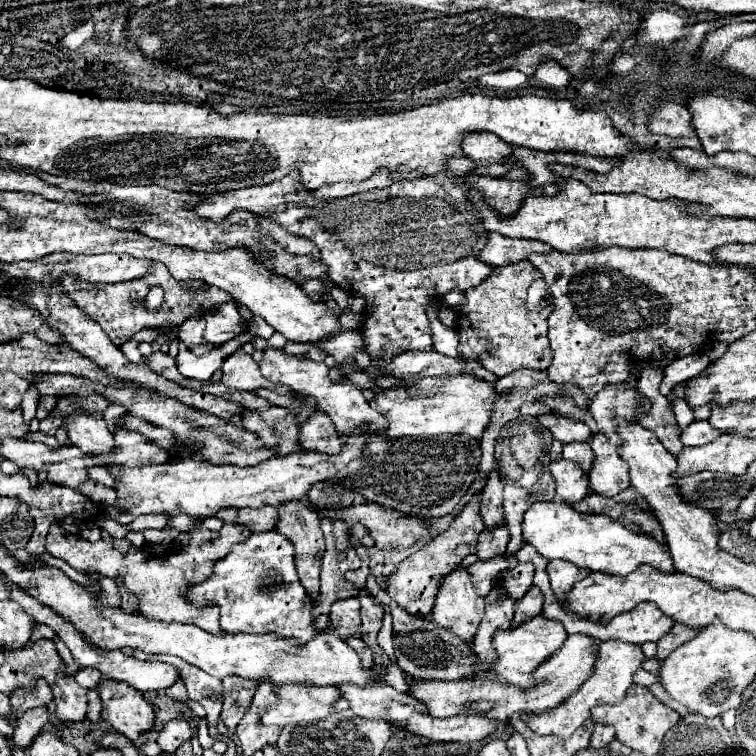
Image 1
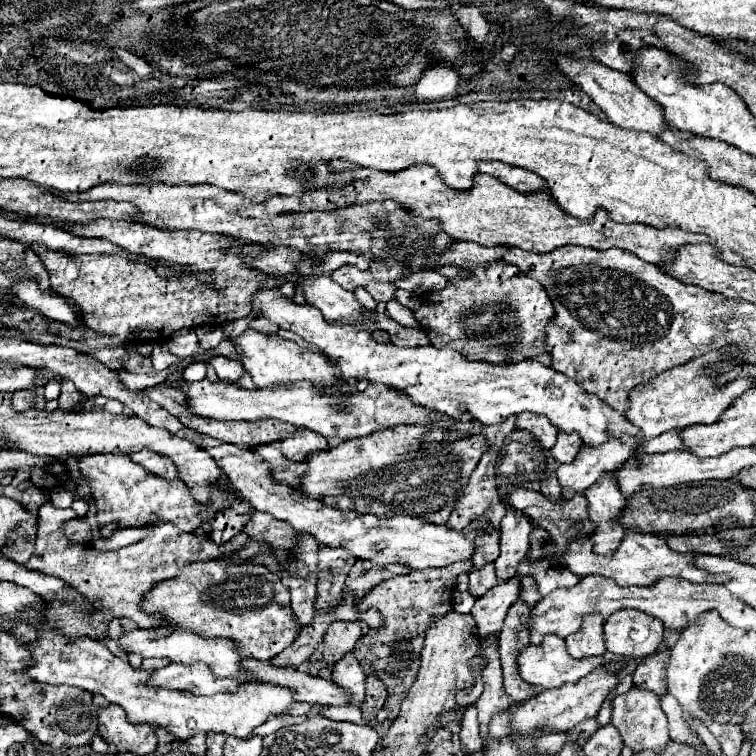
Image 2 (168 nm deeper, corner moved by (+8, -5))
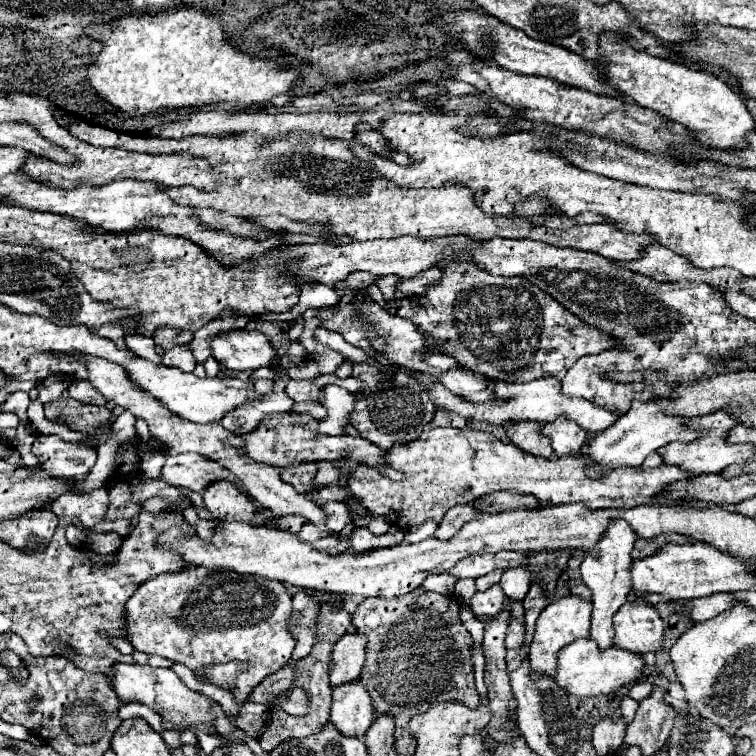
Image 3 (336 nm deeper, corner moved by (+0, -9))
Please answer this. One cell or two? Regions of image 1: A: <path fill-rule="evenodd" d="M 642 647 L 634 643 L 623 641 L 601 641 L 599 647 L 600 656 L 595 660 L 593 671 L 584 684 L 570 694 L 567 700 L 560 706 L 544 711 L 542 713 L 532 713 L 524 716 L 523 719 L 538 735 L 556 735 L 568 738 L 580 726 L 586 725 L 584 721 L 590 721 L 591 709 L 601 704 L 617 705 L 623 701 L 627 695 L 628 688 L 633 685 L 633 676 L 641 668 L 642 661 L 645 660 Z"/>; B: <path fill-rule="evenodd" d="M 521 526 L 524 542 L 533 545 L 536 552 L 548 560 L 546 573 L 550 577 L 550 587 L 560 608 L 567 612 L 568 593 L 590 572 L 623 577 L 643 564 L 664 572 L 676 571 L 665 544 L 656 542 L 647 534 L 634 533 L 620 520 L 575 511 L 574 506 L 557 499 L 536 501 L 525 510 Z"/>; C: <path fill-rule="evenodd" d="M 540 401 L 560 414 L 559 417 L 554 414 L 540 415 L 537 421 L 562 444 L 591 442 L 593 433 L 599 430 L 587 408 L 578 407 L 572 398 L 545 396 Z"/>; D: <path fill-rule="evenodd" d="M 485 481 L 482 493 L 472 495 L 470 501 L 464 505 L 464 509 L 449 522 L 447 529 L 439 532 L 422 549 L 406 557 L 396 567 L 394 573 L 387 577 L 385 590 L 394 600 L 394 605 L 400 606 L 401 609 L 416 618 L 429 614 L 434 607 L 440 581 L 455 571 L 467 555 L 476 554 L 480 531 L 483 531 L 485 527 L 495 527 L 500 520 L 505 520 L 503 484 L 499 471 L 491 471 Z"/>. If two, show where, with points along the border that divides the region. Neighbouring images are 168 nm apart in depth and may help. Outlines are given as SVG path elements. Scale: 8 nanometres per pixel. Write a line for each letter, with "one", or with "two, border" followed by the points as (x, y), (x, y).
A: one
B: two, border (548, 561), (562, 558), (590, 571)
C: two, border (560, 415), (578, 418), (587, 425), (592, 433)
D: two, border (480, 493), (479, 515), (485, 526)

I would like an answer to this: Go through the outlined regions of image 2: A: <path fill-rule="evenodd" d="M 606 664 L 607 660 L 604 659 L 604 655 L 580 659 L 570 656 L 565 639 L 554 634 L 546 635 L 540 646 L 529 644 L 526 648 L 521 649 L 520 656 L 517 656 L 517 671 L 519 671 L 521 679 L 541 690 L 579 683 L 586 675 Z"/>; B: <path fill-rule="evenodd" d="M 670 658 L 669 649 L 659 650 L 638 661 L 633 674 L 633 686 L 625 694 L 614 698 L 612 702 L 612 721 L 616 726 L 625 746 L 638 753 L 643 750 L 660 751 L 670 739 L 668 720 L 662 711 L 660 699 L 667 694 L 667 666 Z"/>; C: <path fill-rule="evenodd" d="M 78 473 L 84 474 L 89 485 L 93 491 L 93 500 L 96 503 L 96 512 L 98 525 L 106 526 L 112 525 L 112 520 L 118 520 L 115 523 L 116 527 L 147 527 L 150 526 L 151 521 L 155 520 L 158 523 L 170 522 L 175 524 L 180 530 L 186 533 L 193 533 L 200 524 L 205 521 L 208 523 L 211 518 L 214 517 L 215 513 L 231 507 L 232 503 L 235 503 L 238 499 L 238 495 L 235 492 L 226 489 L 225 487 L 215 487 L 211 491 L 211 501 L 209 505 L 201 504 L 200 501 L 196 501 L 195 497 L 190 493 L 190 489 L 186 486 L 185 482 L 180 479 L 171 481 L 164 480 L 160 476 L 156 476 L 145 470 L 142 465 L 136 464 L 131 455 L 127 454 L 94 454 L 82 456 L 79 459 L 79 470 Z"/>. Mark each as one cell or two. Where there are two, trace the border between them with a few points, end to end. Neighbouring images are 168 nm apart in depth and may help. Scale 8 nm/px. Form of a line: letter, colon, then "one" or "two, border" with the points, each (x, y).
A: one
B: two, border (633, 685), (652, 691), (659, 699)
C: one

